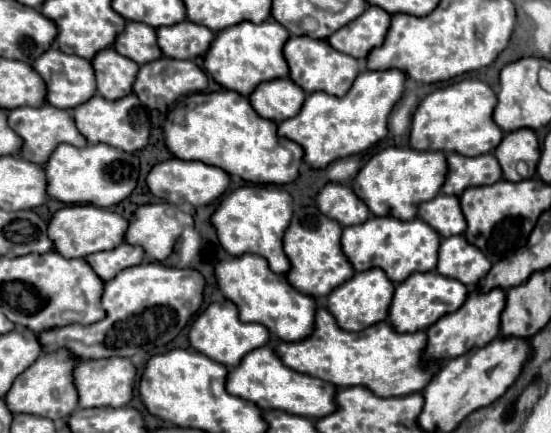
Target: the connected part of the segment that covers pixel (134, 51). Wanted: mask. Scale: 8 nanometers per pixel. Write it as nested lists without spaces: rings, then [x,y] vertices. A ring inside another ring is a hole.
[[[129,21],[125,31],[117,37],[113,47],[121,55],[133,59],[137,65],[163,57],[159,45],[157,45],[157,29],[151,25],[145,25],[145,23]]]

